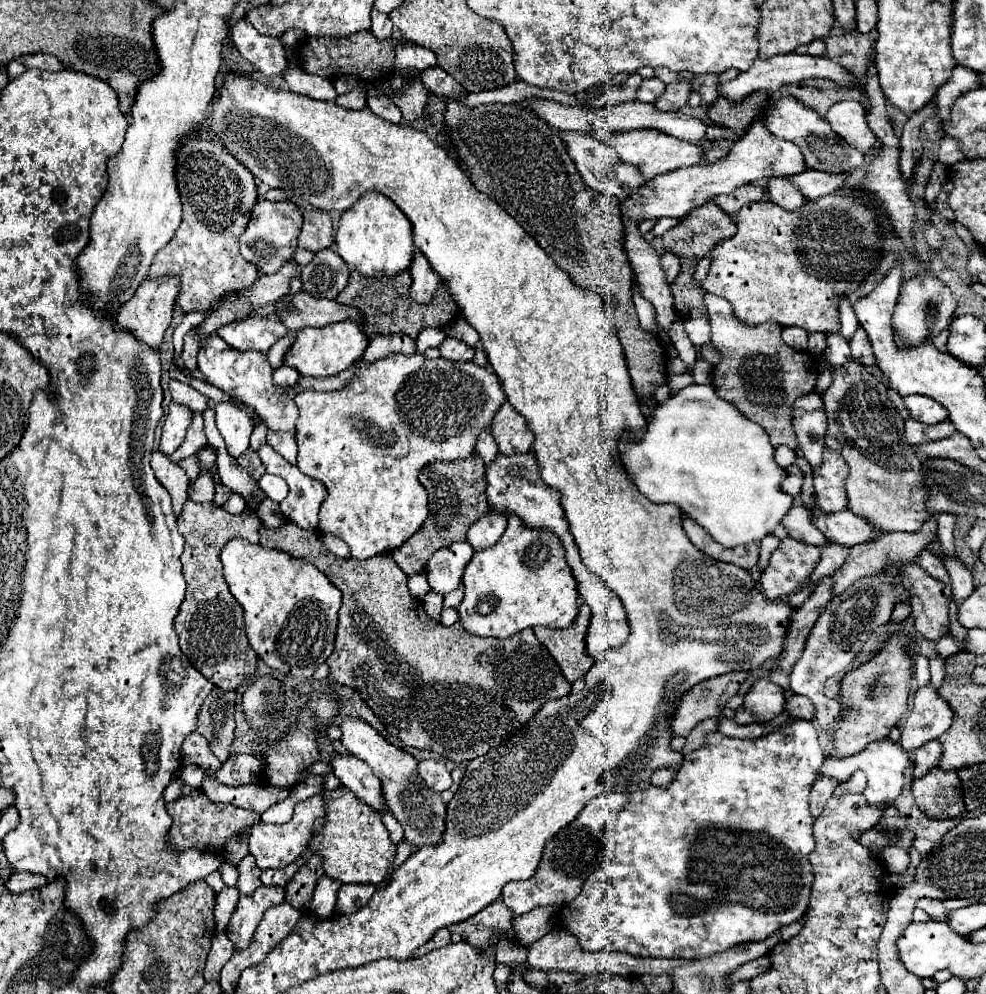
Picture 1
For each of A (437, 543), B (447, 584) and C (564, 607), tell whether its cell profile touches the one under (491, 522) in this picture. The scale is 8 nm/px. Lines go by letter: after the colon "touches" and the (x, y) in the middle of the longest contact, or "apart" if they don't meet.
A: touches (474, 523)
B: touches (470, 545)
C: touches (496, 541)

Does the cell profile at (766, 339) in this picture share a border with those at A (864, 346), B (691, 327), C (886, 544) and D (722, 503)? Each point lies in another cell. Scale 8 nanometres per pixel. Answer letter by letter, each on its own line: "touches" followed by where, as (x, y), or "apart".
A: apart
B: touches (709, 329)
C: apart
D: touches (743, 414)

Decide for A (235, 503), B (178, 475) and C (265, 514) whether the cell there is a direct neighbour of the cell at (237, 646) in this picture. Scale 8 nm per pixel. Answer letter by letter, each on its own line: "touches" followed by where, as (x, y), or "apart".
A: touches (234, 514)
B: touches (182, 508)
C: touches (258, 518)

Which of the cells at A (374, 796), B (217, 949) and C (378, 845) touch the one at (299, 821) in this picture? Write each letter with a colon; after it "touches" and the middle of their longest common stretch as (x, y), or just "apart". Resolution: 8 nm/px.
A: apart
B: apart
C: touches (323, 824)

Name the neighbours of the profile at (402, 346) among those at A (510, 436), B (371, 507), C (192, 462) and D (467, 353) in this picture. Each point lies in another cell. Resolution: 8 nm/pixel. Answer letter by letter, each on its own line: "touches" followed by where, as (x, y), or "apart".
A: apart
B: touches (389, 354)
C: apart
D: apart

